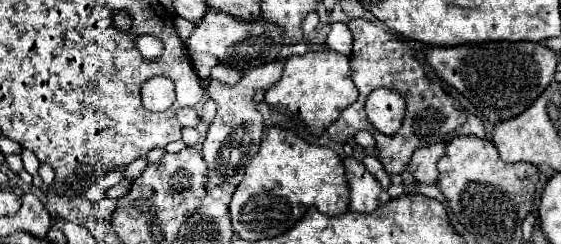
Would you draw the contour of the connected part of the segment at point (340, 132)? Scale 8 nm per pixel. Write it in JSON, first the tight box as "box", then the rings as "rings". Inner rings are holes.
{"box":[327,19,485,175],"rings":[[[351,19],[347,23],[347,27],[353,33],[353,51],[351,51],[349,59],[351,59],[351,79],[353,79],[355,87],[359,89],[359,99],[351,107],[347,107],[339,115],[339,119],[327,129],[327,133],[333,141],[345,145],[345,143],[349,143],[349,139],[353,139],[357,135],[357,131],[369,131],[375,139],[375,147],[379,151],[377,159],[381,161],[387,175],[395,175],[395,173],[405,171],[413,153],[419,147],[427,147],[433,143],[441,143],[441,141],[449,143],[453,137],[463,137],[463,135],[485,137],[483,121],[477,115],[463,109],[459,105],[459,101],[455,101],[451,95],[447,95],[443,91],[439,82],[433,81],[427,76],[422,65],[415,59],[417,51],[411,43],[397,39],[391,31],[385,31],[365,19]],[[377,87],[393,87],[407,101],[405,121],[403,121],[401,129],[397,131],[397,135],[393,135],[393,137],[379,133],[367,121],[367,115],[365,115],[365,99]]]}

